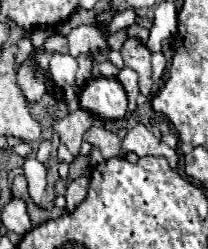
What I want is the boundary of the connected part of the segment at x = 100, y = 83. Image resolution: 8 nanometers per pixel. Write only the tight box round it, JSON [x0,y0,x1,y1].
[78,78,128,120]

